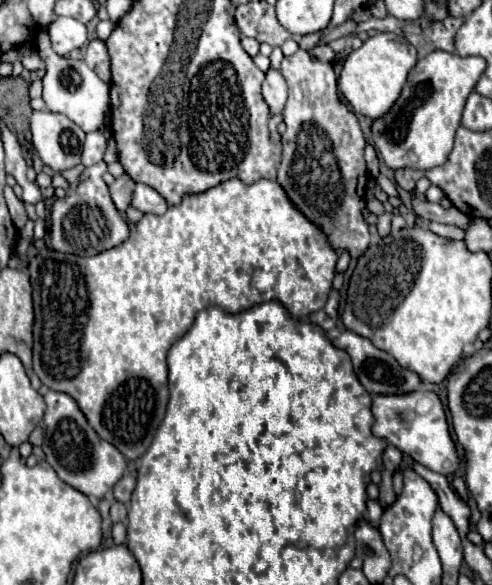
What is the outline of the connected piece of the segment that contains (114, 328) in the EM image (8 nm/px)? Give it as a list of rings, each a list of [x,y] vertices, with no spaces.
[[[226,180],[202,194],[184,196],[184,200],[178,206],[170,206],[168,212],[162,216],[144,214],[126,242],[122,242],[116,248],[104,250],[96,256],[62,254],[52,248],[42,250],[38,256],[34,256],[28,266],[28,274],[30,274],[30,282],[32,282],[32,290],[34,290],[32,292],[32,298],[34,298],[34,372],[42,380],[42,384],[46,384],[50,390],[72,396],[76,400],[78,408],[84,412],[88,424],[96,430],[96,434],[102,440],[116,446],[128,460],[136,460],[148,450],[148,446],[156,434],[156,428],[166,412],[166,404],[168,404],[166,352],[176,340],[180,340],[188,332],[188,328],[194,322],[194,316],[200,310],[206,310],[212,306],[218,306],[230,314],[238,314],[252,306],[258,306],[258,304],[264,304],[270,300],[278,300],[290,312],[290,316],[294,320],[306,320],[312,312],[320,310],[326,304],[328,292],[332,288],[336,260],[338,260],[338,254],[332,252],[332,248],[328,248],[328,244],[324,244],[324,236],[320,236],[320,232],[316,232],[316,226],[308,224],[308,220],[304,220],[304,216],[300,216],[300,212],[296,212],[296,208],[292,208],[292,202],[288,200],[288,196],[284,196],[284,190],[280,188],[280,184],[276,184],[272,180],[258,180],[250,186],[246,186],[240,180]]]

